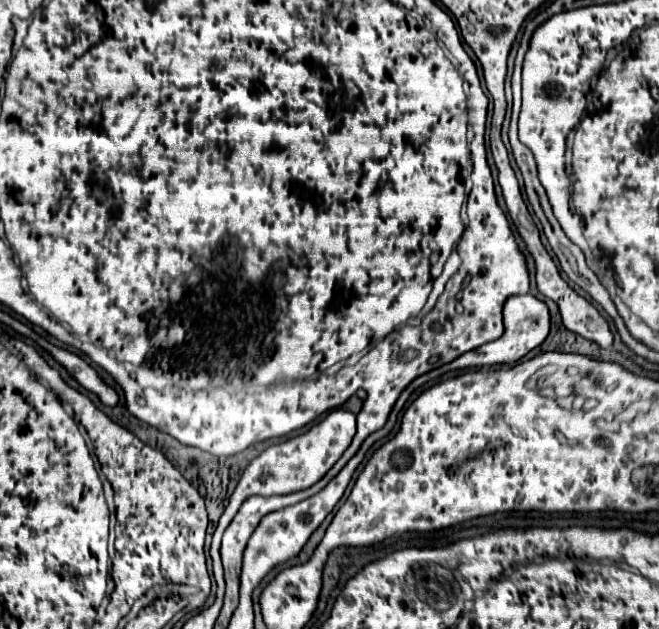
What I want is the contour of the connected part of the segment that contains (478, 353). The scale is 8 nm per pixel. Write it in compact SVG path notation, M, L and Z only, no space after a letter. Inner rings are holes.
M530 293L526 295L516 295L516 297L510 297L506 303L504 303L504 335L492 343L486 343L482 345L480 349L476 349L474 353L464 353L462 357L458 357L456 361L444 365L444 367L438 367L433 369L429 373L425 373L420 377L417 377L406 387L406 389L400 394L397 399L392 413L390 413L390 419L386 422L386 427L372 433L371 446L378 440L389 435L390 431L394 429L396 425L396 419L398 419L398 413L404 408L405 403L409 399L410 395L418 389L421 385L429 380L438 378L448 371L454 371L454 369L468 369L468 367L492 367L492 365L508 365L508 363L516 363L520 361L524 355L528 355L532 349L536 349L538 345L542 345L542 341L546 339L548 331L550 331L550 313L548 313L548 307L544 301L532 297Z

